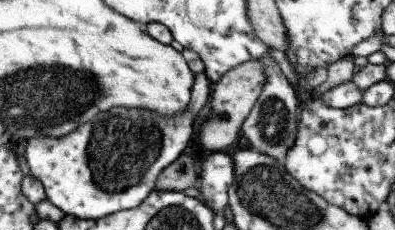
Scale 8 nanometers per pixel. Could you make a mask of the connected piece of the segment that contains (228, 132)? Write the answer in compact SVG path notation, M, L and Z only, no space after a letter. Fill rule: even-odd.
M259 59L245 62L227 71L218 81L212 83L211 108L213 115L207 116L203 122L202 130L197 135L199 143L209 152L219 152L231 145L242 131L242 125L251 110L257 103L257 99L265 84L265 71L263 63Z

